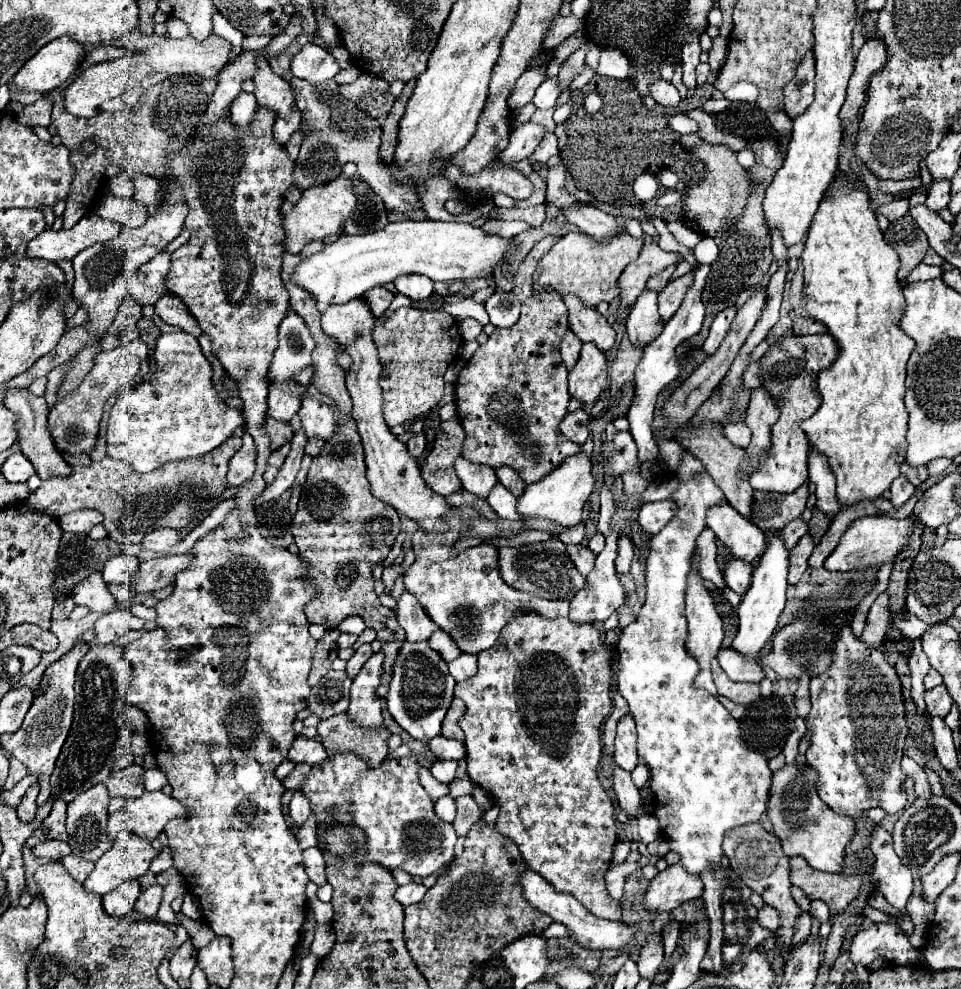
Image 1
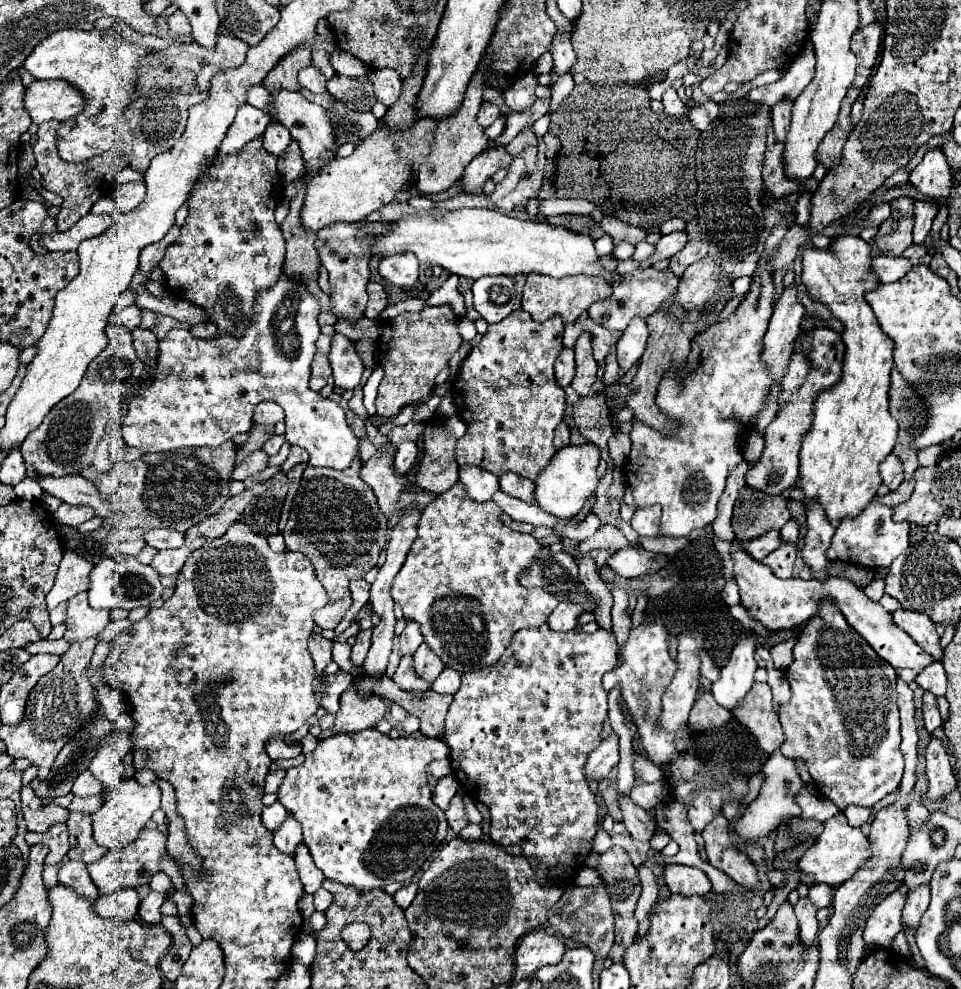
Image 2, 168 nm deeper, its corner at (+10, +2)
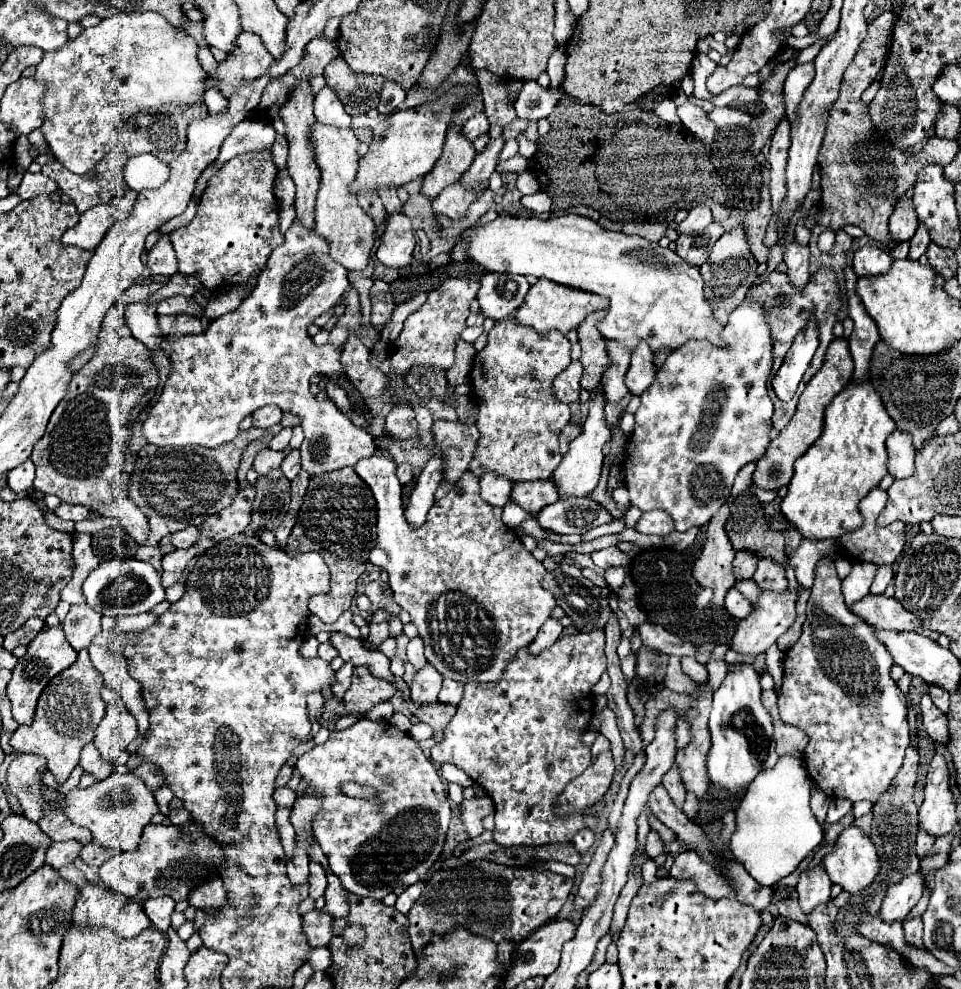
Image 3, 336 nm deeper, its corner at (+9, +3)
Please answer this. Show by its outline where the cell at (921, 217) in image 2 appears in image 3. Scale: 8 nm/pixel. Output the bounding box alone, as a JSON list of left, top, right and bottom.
[909,225,931,259]

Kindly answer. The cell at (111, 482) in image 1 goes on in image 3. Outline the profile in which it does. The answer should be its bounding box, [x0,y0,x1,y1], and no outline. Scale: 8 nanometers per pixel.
[129,427,259,573]

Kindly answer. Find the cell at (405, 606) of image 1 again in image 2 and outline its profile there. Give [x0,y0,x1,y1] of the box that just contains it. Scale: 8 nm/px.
[400,620,424,654]

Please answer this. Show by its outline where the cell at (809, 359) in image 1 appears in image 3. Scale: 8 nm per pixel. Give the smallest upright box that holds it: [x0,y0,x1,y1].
[753,339,853,489]

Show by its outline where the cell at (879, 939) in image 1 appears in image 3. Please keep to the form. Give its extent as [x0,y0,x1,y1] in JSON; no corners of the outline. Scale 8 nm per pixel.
[879,873,925,923]

